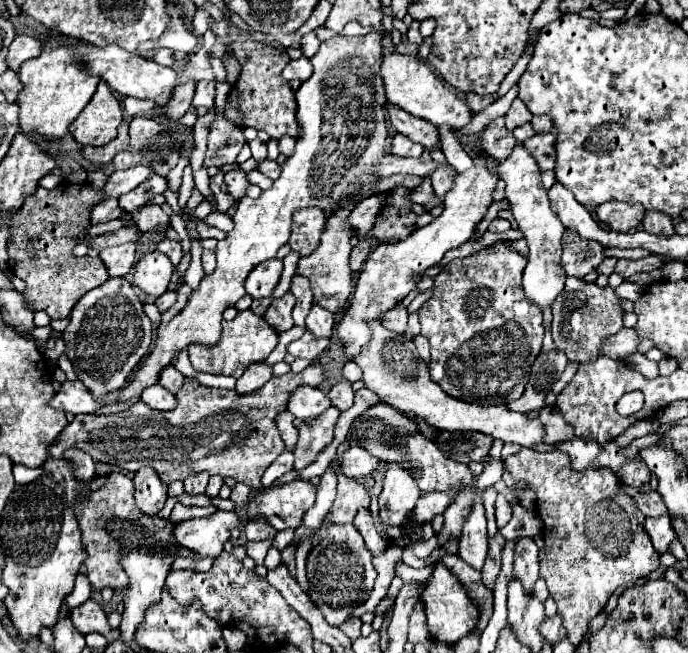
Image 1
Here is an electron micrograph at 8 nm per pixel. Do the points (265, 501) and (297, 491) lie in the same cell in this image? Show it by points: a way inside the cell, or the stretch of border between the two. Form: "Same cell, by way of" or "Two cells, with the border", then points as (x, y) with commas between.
Same cell, by way of (294, 489)

